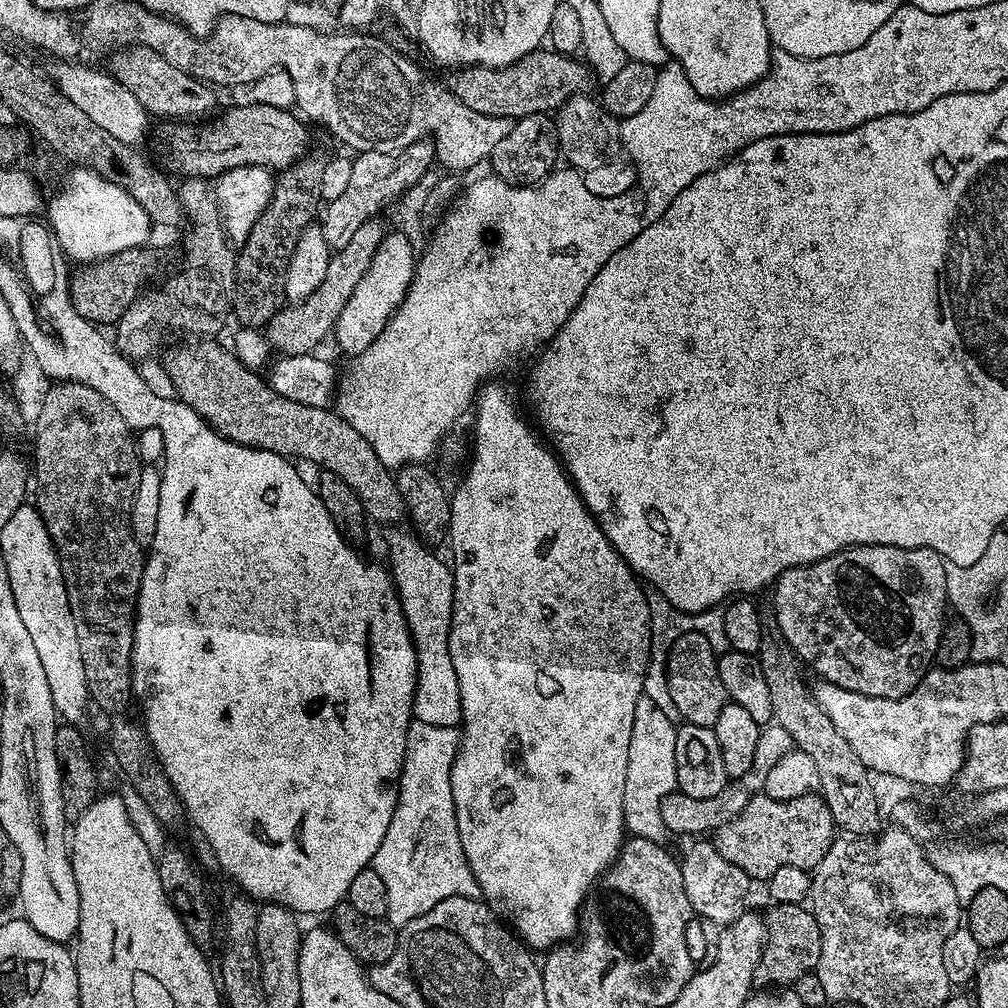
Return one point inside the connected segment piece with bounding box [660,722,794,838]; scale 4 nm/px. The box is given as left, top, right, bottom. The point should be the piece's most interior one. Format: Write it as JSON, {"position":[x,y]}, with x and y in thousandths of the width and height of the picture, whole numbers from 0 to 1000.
{"position":[682,810]}

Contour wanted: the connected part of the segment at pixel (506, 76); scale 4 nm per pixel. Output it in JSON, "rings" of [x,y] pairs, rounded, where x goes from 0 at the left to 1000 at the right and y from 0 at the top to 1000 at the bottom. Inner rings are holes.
{"rings":[[[533,50],[522,54],[514,62],[497,67],[473,67],[461,65],[447,72],[442,86],[466,109],[483,115],[502,115],[515,117],[526,113],[551,112],[567,95],[580,90],[585,76],[582,63],[567,56],[560,56],[547,50]]]}

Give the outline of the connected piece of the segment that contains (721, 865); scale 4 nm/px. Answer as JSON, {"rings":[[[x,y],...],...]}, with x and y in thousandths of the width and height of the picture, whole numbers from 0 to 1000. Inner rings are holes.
{"rings":[[[694,831],[683,841],[683,846],[675,853],[677,863],[677,879],[681,879],[681,891],[685,891],[685,899],[691,910],[699,909],[707,913],[707,918],[727,917],[739,904],[738,892],[742,889],[744,870],[728,855],[720,855],[716,847],[712,847],[709,836]]]}

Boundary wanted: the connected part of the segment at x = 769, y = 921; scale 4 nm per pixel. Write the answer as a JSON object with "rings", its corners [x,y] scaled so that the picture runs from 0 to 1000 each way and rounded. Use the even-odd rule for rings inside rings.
{"rings":[[[770,897],[760,905],[760,936],[746,975],[788,978],[792,970],[809,965],[814,942],[815,931],[806,904],[792,897]]]}

